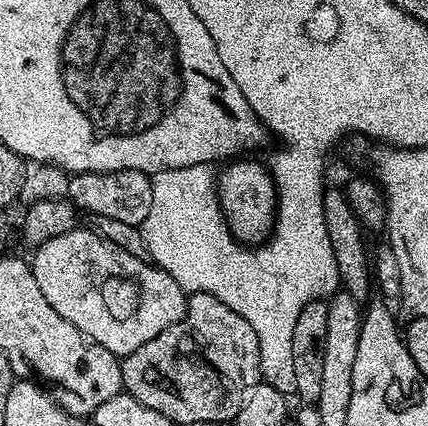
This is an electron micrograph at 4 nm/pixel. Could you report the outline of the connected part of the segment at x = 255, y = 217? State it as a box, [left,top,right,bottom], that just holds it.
[215,157,276,245]

